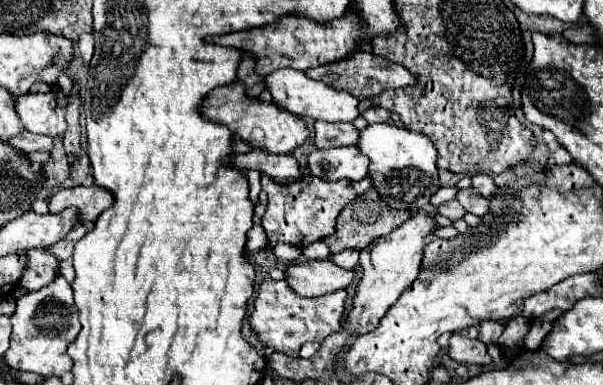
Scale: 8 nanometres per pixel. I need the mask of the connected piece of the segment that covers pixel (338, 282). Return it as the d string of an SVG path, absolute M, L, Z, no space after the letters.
M328 258L290 264L284 270L284 280L288 280L288 286L304 298L314 298L346 288L354 276L356 274L352 270L342 270Z

